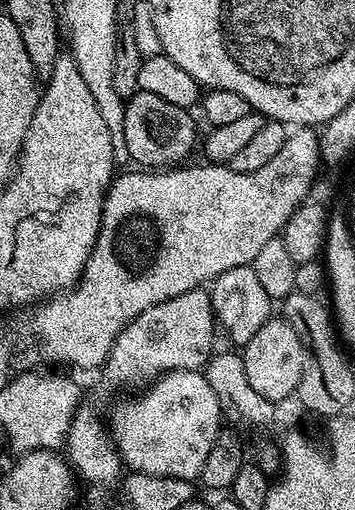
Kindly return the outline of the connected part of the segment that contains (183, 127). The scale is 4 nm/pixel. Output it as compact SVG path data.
M137 90L133 98L127 99L124 103L124 120L122 130L126 132L126 148L130 152L132 162L140 168L172 168L183 163L184 158L192 150L192 145L197 145L196 122L192 119L192 110L178 108L178 104L170 104L167 100L162 100L159 96L154 96L154 92Z

